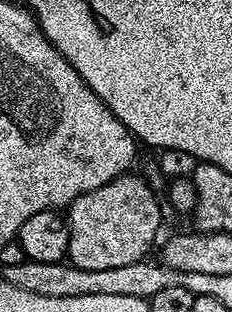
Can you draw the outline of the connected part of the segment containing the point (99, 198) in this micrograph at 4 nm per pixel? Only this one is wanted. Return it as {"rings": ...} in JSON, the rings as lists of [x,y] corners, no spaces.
{"rings":[[[129,172],[110,180],[110,184],[102,184],[102,188],[94,188],[94,192],[86,192],[82,196],[75,198],[71,206],[67,207],[66,217],[68,219],[68,227],[70,228],[70,244],[68,245],[67,261],[82,269],[104,269],[104,268],[119,268],[126,264],[134,264],[143,259],[146,252],[152,246],[152,241],[156,238],[156,233],[160,230],[160,202],[156,199],[156,194],[143,182],[140,178],[135,178],[135,173]]]}

